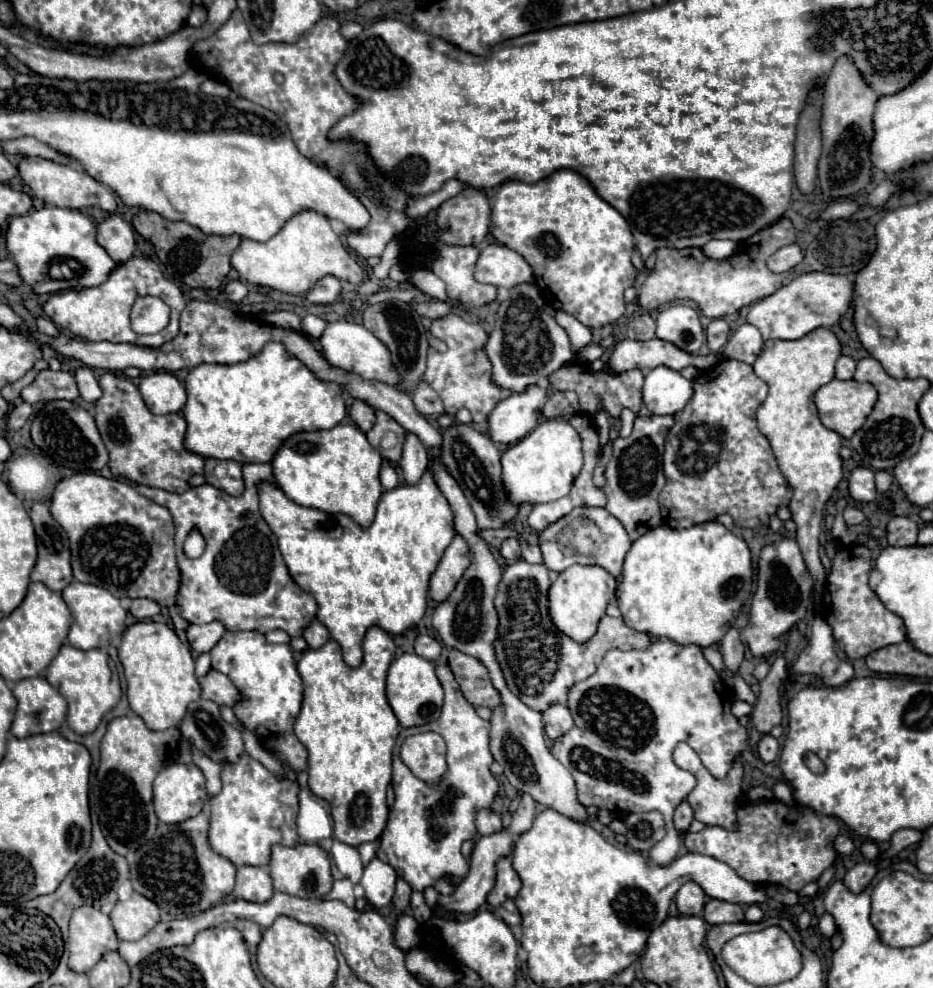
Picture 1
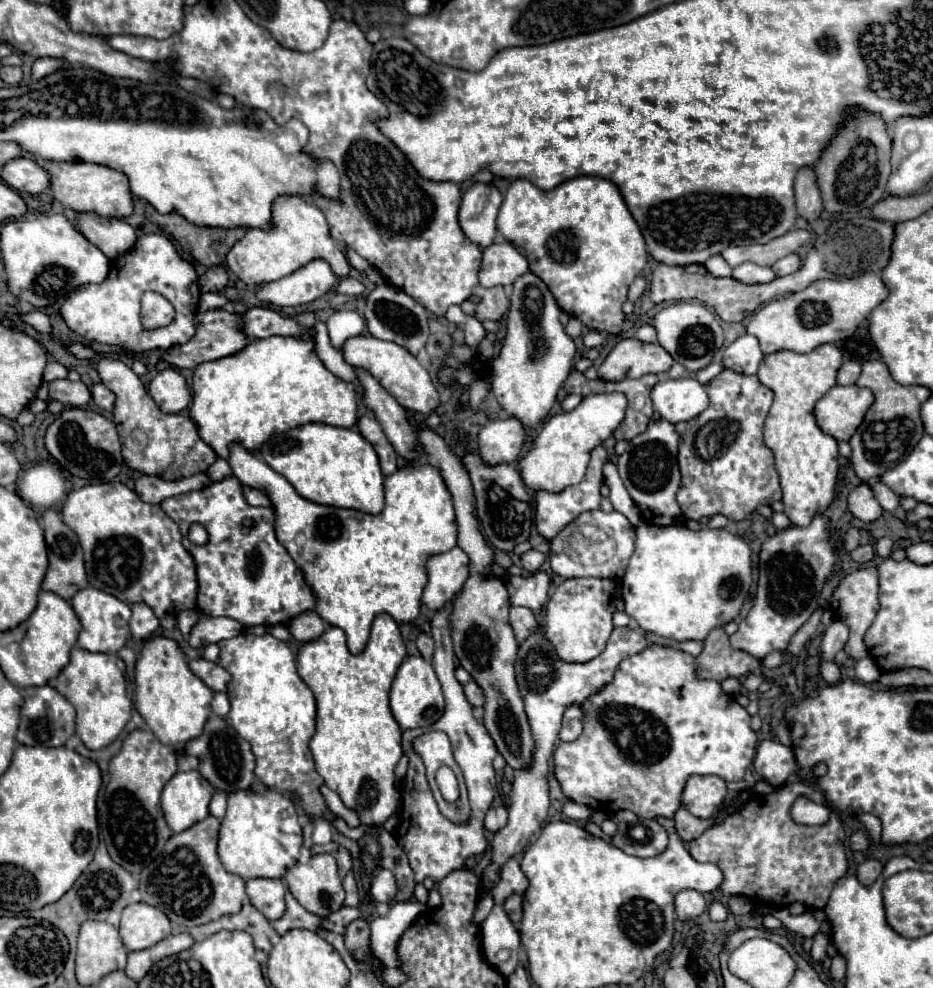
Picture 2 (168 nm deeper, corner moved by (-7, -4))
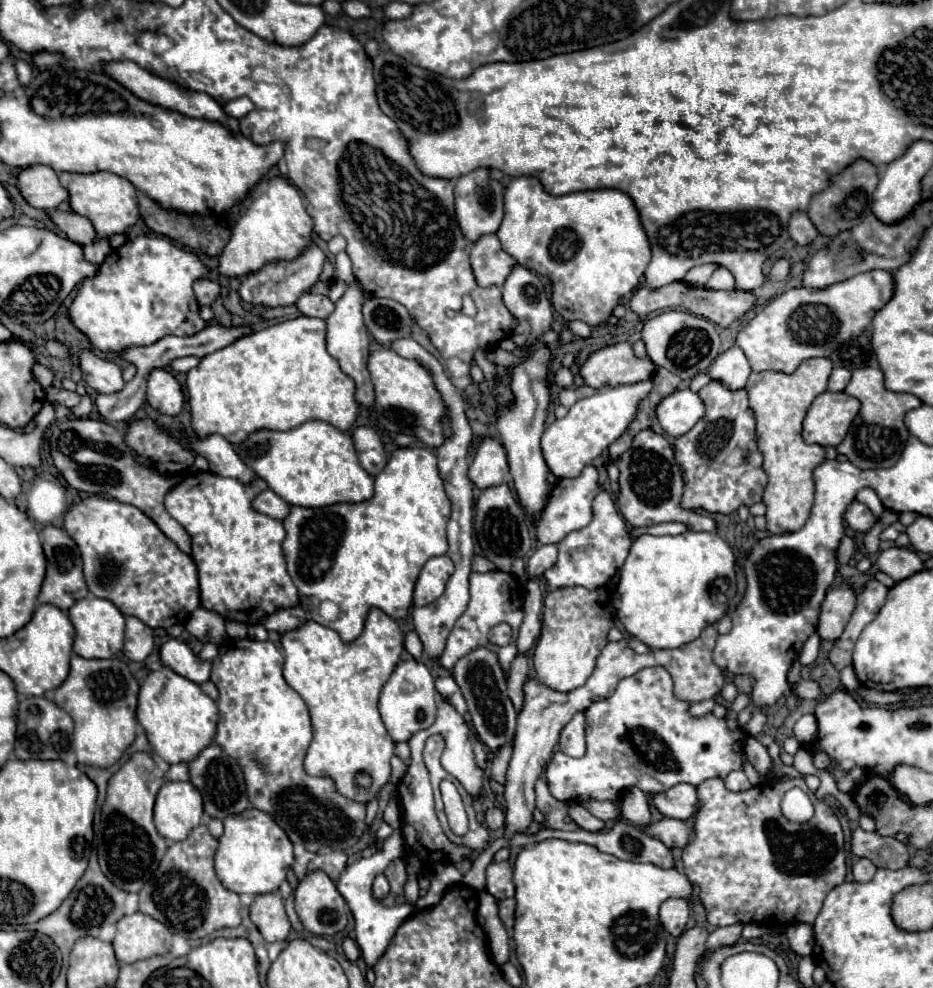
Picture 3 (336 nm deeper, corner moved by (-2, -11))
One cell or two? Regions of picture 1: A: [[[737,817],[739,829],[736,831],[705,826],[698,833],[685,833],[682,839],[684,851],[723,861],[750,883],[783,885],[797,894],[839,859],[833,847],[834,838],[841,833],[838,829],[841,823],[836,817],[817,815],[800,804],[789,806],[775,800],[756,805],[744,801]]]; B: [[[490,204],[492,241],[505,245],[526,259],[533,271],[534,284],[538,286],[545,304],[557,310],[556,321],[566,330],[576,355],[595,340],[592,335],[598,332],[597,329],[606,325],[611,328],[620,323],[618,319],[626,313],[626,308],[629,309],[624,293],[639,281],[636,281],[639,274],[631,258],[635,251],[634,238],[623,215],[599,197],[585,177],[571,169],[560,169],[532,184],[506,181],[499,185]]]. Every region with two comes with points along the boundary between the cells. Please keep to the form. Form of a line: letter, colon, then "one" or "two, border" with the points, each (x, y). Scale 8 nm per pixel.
A: one
B: two, border (557, 310), (569, 312), (595, 331)

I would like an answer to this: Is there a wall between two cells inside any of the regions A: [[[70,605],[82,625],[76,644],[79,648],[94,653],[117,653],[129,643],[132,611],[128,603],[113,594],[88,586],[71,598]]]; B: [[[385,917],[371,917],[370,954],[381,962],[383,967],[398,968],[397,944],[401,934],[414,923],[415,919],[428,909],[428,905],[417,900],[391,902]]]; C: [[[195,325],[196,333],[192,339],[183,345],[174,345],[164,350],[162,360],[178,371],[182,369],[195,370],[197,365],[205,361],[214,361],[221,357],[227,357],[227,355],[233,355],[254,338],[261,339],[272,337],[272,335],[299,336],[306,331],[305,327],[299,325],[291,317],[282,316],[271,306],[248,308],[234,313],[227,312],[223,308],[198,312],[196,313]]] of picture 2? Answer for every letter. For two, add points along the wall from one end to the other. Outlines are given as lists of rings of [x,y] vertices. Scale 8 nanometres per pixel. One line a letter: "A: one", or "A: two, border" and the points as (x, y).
A: one
B: one
C: two, border (241, 312), (240, 326), (250, 339)

